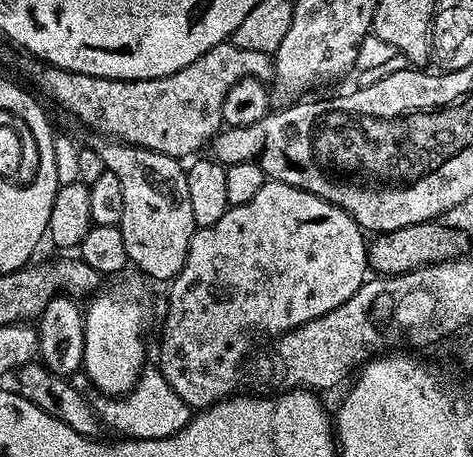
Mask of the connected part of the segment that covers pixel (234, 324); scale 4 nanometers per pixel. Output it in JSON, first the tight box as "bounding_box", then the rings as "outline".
{"bounding_box":[158,181,369,409],"outline":[[[265,181],[262,189],[258,189],[258,193],[254,193],[254,197],[250,197],[250,201],[237,207],[229,206],[228,211],[222,217],[218,217],[218,221],[214,221],[214,225],[197,227],[193,233],[190,249],[186,253],[186,261],[178,274],[170,280],[169,287],[172,288],[168,291],[168,316],[164,319],[164,336],[160,339],[158,370],[164,374],[166,381],[170,381],[170,389],[174,389],[174,393],[178,393],[178,397],[182,397],[182,401],[186,401],[188,407],[203,409],[215,403],[221,403],[223,399],[237,394],[239,387],[236,386],[240,383],[240,366],[243,365],[244,358],[246,358],[246,363],[249,358],[248,350],[252,347],[251,341],[248,340],[251,335],[268,335],[267,337],[284,335],[287,331],[301,327],[303,323],[314,321],[315,318],[330,313],[331,310],[337,309],[358,292],[369,271],[366,235],[356,224],[354,217],[350,217],[350,213],[346,213],[338,205],[334,205],[314,193],[306,193],[294,185]]]}

